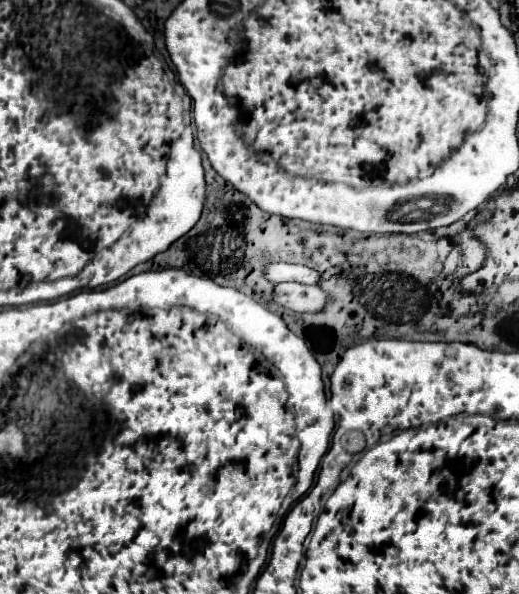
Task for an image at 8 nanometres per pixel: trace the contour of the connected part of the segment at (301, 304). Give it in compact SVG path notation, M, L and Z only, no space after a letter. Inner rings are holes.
M277 283L273 287L273 301L297 313L313 313L325 305L327 295L317 285L303 283Z

